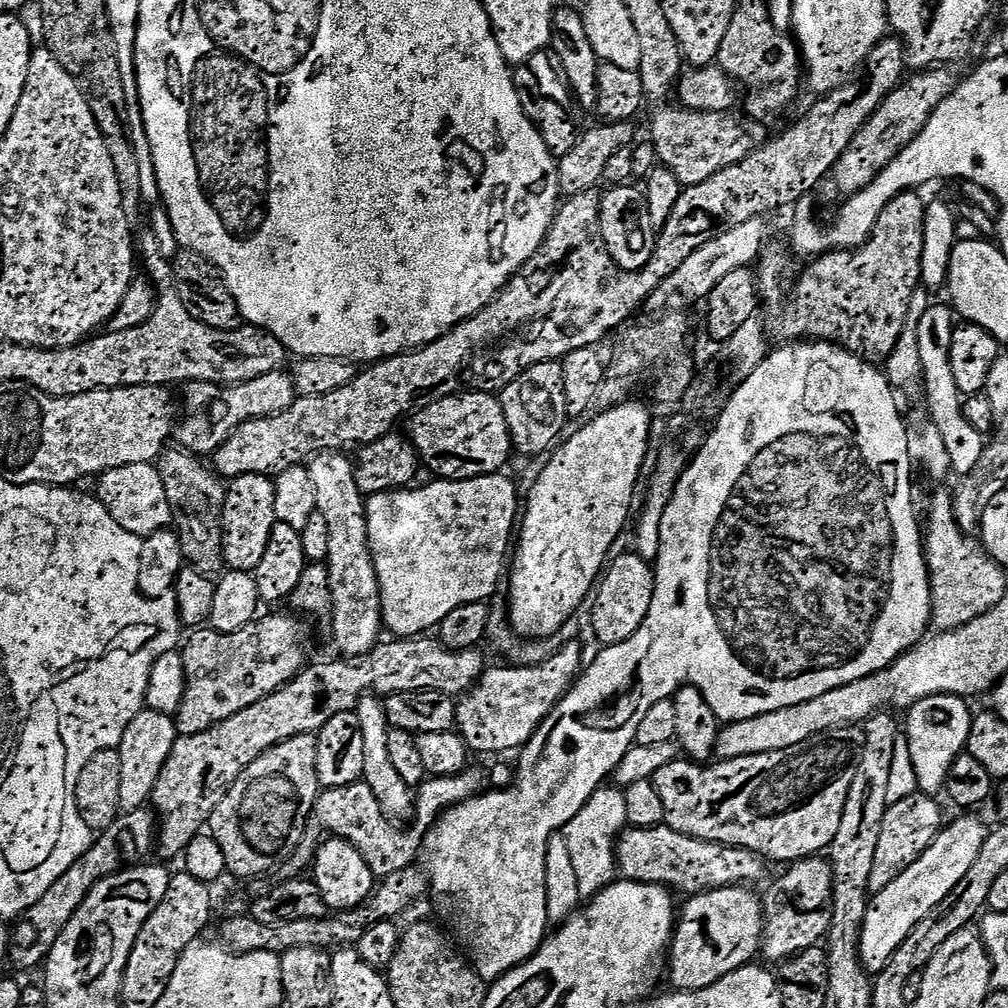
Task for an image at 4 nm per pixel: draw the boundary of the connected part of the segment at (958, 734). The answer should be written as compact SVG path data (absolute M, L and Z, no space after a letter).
M927 696L907 709L908 737L906 743L909 758L916 775L916 786L921 793L936 794L943 789L944 779L950 766L965 751L973 709L968 709L969 701L963 696Z

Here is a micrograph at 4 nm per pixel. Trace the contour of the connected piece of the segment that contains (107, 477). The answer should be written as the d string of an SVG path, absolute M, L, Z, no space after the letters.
M155 463L109 468L100 473L95 484L95 495L100 505L107 510L110 518L114 518L114 522L118 522L118 526L122 526L122 530L130 530L130 534L143 538L165 531L166 526L172 524L172 511L164 503L164 480Z

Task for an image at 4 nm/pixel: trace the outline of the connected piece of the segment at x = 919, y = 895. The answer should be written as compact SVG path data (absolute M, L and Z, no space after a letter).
M960 814L952 825L937 832L929 846L898 878L894 878L885 888L879 889L871 897L860 927L859 958L864 966L883 966L906 940L916 925L925 923L931 914L948 895L955 893L964 881L964 875L974 864L978 850L984 845L989 834L983 819L975 820L972 814Z

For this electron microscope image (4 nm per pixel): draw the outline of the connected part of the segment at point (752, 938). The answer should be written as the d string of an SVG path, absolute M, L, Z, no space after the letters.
M733 886L731 888L716 888L713 892L702 892L691 897L692 900L684 908L684 913L679 913L678 923L674 928L674 935L670 941L670 956L672 952L672 984L671 987L676 990L695 990L697 988L705 988L706 986L713 984L714 982L721 980L726 974L730 974L734 970L743 968L745 964L749 963L753 959L752 956L758 952L758 933L762 928L762 908L758 903L758 896L754 893L748 892L747 887Z

